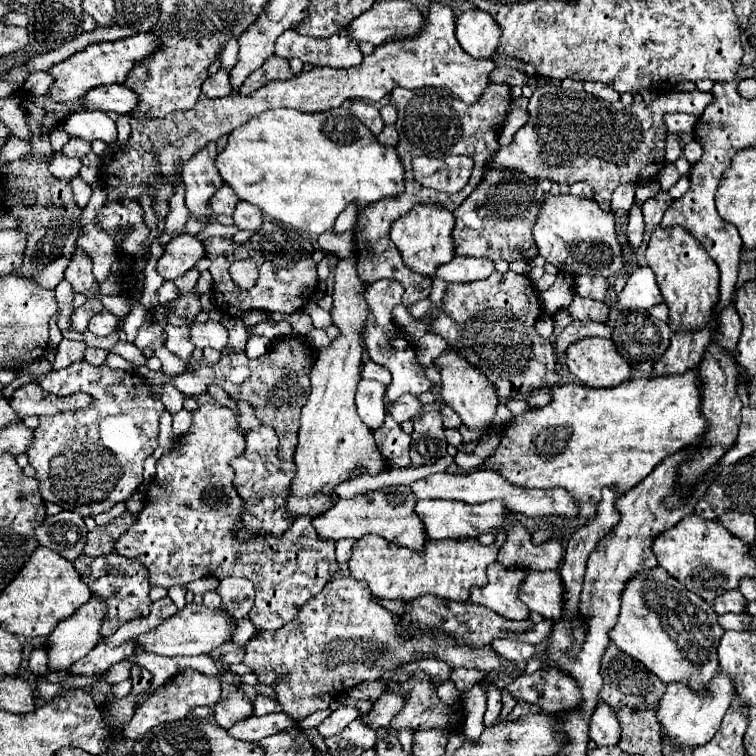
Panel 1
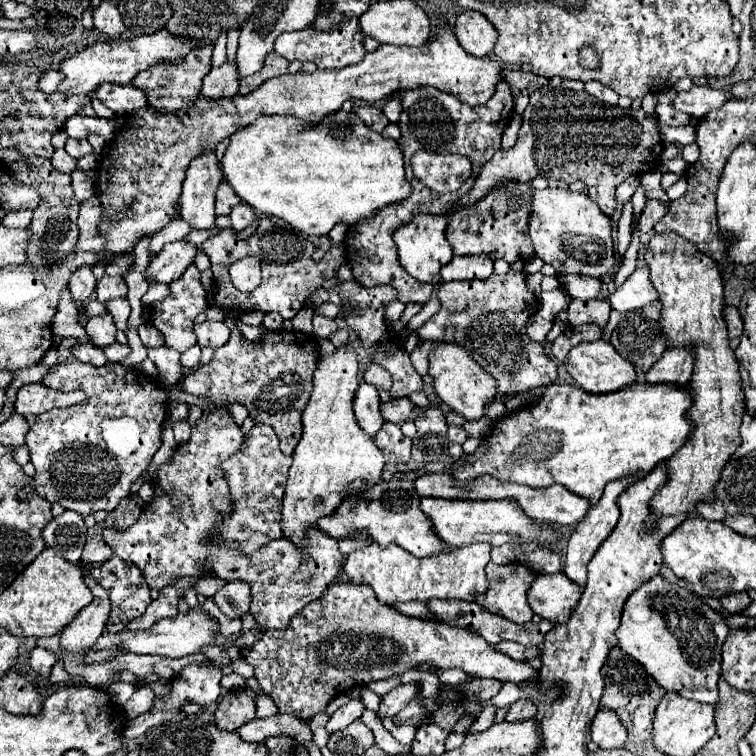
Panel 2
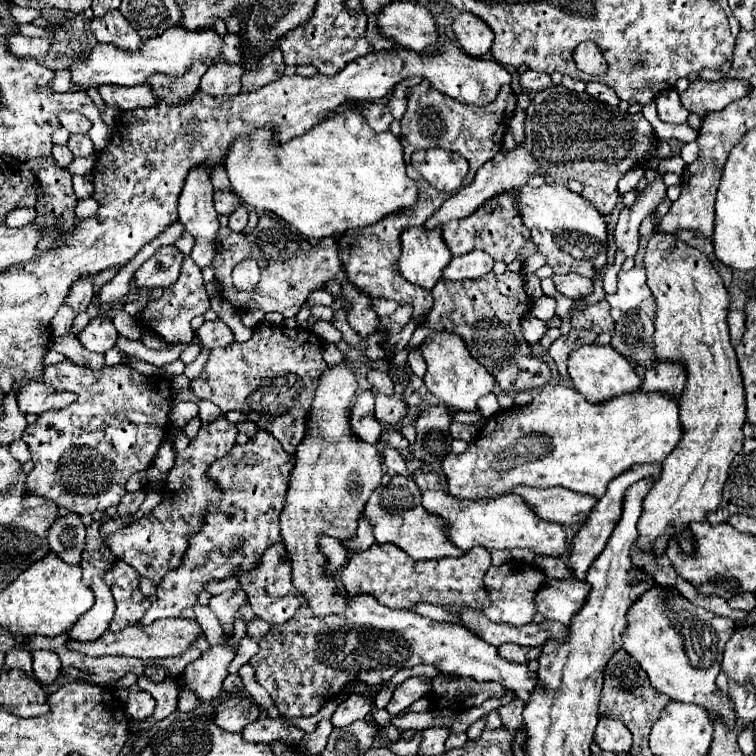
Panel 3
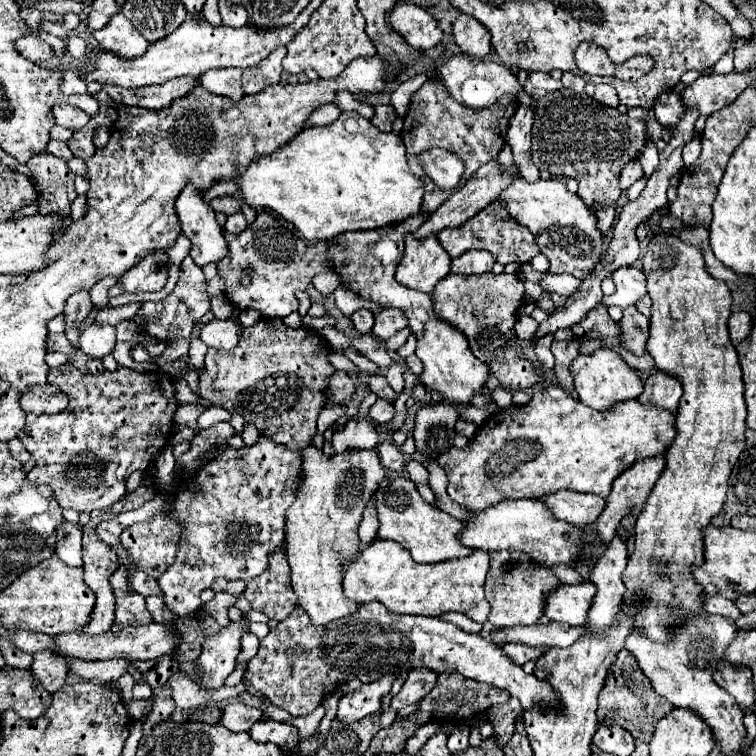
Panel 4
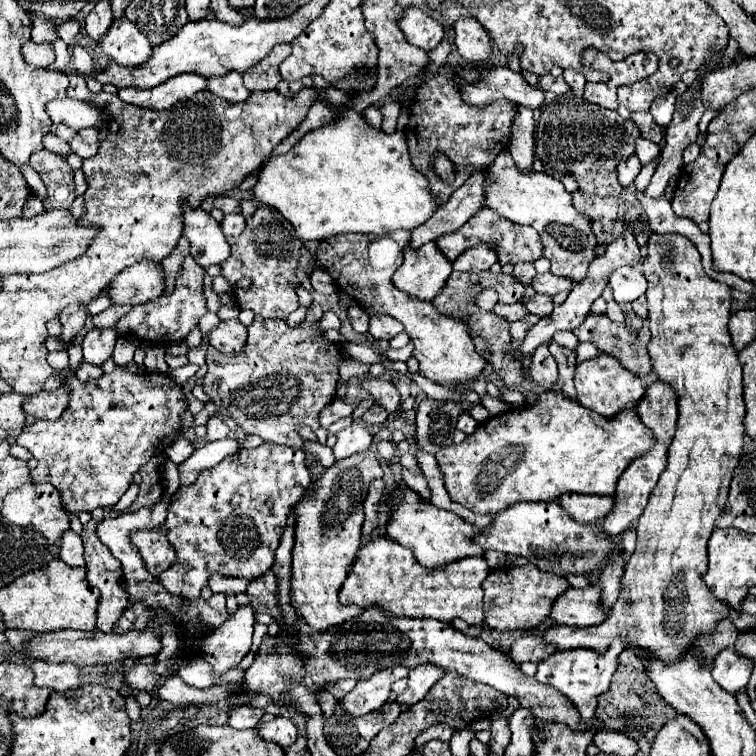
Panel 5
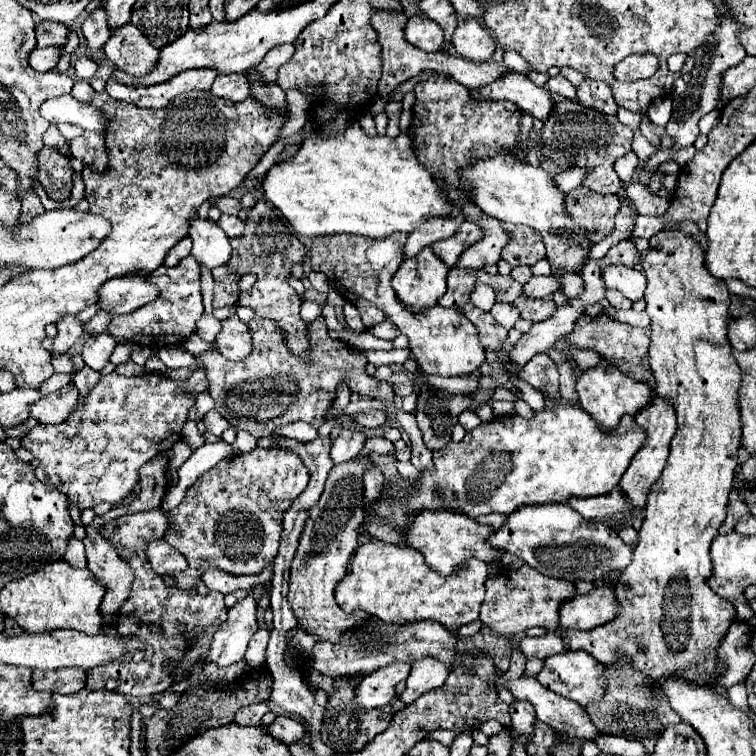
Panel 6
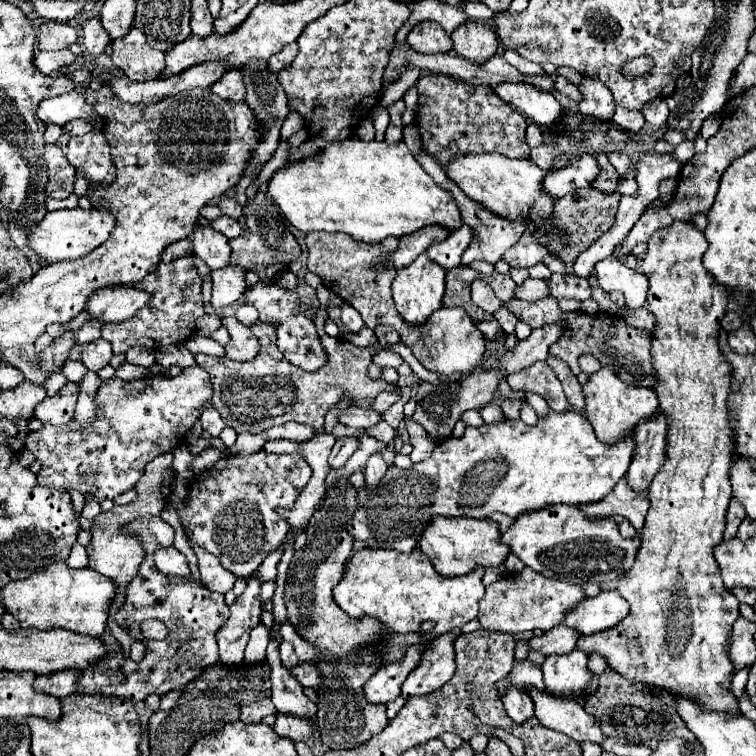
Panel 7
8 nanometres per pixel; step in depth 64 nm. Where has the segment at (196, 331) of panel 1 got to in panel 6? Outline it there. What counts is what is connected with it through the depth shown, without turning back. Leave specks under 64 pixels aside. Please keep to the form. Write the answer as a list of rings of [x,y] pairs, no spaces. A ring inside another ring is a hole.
[[[238,316],[222,320],[222,330],[216,336],[218,352],[228,360],[244,360],[252,352],[252,336],[244,322]]]

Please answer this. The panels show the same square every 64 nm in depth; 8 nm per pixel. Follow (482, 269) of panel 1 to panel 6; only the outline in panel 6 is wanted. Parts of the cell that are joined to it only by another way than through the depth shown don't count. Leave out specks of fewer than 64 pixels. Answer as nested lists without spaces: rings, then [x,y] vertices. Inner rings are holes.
[[[442,182],[442,188],[446,190],[446,194],[450,196],[452,204],[458,206],[458,210],[462,212],[464,220],[468,222],[476,222],[484,236],[482,240],[478,240],[476,244],[472,244],[458,260],[458,266],[462,268],[474,268],[474,270],[480,270],[484,264],[496,264],[500,260],[500,252],[502,248],[510,242],[510,236],[508,232],[502,228],[500,220],[480,212],[480,208],[476,208],[476,204],[472,204],[460,188],[454,188],[446,182]]]

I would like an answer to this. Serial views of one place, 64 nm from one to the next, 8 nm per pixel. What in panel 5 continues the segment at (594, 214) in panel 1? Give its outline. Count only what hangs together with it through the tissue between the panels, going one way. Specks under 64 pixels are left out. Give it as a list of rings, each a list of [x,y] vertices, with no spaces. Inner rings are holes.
[[[508,150],[500,152],[482,172],[486,176],[484,206],[514,224],[528,224],[538,230],[544,244],[544,256],[552,264],[550,272],[580,282],[586,276],[588,264],[596,258],[596,236],[592,234],[592,224],[586,216],[574,210],[572,196],[564,190],[564,184],[546,172],[528,174],[518,170]]]

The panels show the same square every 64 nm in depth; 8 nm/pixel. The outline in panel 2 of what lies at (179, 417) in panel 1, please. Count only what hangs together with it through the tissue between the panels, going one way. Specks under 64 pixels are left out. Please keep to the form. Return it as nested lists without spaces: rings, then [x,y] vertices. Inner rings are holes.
[[[186,420],[184,422],[176,422],[172,426],[172,430],[174,430],[174,436],[176,436],[178,444],[186,444],[190,440],[190,424]]]

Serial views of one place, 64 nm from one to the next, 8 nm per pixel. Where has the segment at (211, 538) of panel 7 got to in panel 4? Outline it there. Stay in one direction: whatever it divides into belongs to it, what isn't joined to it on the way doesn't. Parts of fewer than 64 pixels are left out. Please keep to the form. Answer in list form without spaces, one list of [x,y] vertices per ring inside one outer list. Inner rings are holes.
[[[260,436],[256,446],[240,450],[224,450],[216,460],[202,466],[194,484],[178,488],[170,512],[180,522],[182,534],[174,564],[158,578],[168,608],[176,616],[194,614],[200,604],[200,592],[210,588],[216,578],[228,580],[252,580],[268,568],[268,556],[284,542],[284,516],[290,504],[296,500],[296,490],[302,478],[302,454],[292,452],[274,440]]]

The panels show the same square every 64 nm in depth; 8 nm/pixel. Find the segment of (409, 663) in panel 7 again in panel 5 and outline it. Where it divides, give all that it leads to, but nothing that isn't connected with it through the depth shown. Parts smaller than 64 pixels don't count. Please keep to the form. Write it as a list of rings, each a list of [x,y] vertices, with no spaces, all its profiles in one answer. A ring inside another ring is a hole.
[[[394,666],[388,668],[384,672],[376,672],[372,678],[368,680],[360,680],[344,698],[342,698],[342,706],[346,710],[348,716],[364,716],[370,714],[374,710],[380,710],[392,692],[392,684],[400,678],[408,676],[408,668],[404,666]]]

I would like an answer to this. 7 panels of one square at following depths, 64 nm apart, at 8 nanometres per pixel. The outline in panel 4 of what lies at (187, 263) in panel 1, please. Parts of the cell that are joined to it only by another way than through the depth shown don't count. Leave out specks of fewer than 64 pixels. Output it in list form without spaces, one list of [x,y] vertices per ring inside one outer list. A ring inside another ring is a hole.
[[[166,252],[148,254],[136,268],[130,268],[124,276],[118,278],[118,284],[126,294],[136,292],[158,292],[166,286],[168,270],[166,270]]]

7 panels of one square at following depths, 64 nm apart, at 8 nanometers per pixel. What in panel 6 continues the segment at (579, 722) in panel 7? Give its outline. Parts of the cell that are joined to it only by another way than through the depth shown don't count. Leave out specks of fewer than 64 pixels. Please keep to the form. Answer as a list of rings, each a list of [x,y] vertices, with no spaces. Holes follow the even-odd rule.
[[[522,676],[520,680],[512,680],[506,686],[516,698],[530,700],[534,704],[536,718],[542,724],[568,734],[570,738],[596,740],[600,736],[600,732],[594,728],[590,716],[580,708],[580,704],[556,692],[550,692],[536,678]]]

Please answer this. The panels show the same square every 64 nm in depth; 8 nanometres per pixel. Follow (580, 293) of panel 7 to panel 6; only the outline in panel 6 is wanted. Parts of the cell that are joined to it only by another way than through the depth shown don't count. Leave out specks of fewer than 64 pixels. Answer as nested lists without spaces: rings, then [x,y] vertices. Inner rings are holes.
[[[572,274],[566,278],[558,278],[558,280],[560,280],[560,292],[564,292],[566,298],[580,296],[580,292],[584,292],[584,280],[580,274]]]

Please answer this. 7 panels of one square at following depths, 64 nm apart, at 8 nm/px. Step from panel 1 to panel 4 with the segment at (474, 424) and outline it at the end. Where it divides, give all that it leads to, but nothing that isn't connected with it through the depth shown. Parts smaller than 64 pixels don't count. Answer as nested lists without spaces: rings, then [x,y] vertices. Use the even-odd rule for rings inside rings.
[[[438,78],[426,80],[422,84],[422,88],[412,96],[410,110],[404,118],[402,140],[404,140],[406,152],[408,152],[410,170],[416,176],[420,176],[426,184],[426,172],[418,162],[418,154],[424,150],[430,150],[430,148],[444,148],[464,160],[464,164],[466,164],[466,170],[462,176],[462,184],[464,184],[482,164],[486,164],[498,156],[498,152],[506,144],[508,120],[512,118],[516,108],[518,108],[518,100],[514,100],[512,96],[504,96],[492,108],[474,110],[474,108],[462,106],[460,102],[456,102],[450,96],[448,88],[444,88],[444,84]],[[426,186],[422,216],[420,213],[409,217],[404,224],[388,226],[388,228],[380,228],[380,230],[344,232],[344,234],[336,236],[336,240],[328,242],[328,260],[330,260],[332,270],[340,276],[340,282],[348,290],[358,294],[360,298],[366,298],[370,302],[384,306],[384,308],[400,308],[404,312],[408,326],[418,340],[416,356],[422,360],[422,366],[424,366],[422,374],[418,376],[420,382],[426,384],[428,390],[436,390],[436,392],[444,394],[452,402],[466,404],[486,384],[488,366],[470,352],[468,340],[458,328],[452,328],[452,324],[444,324],[442,320],[438,320],[428,294],[400,286],[394,278],[396,266],[404,254],[404,236],[406,233],[415,232],[428,218],[428,214],[432,214],[448,196],[450,196],[450,192],[446,192],[442,188]]]

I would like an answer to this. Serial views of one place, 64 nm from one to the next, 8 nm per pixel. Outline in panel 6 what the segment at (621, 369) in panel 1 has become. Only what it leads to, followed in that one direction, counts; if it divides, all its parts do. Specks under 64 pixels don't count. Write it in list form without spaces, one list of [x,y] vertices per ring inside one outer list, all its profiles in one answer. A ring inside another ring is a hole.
[[[602,360],[596,368],[586,370],[576,384],[576,390],[580,394],[580,406],[598,422],[598,426],[602,428],[602,432],[610,434],[618,428],[622,416],[634,416],[636,412],[644,410],[646,404],[652,402],[654,392],[648,384],[642,382],[634,382],[628,376],[624,376],[612,362]]]

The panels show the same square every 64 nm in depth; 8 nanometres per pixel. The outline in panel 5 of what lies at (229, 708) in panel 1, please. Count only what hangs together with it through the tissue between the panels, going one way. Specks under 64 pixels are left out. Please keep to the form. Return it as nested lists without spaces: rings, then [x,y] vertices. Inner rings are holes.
[[[236,706],[230,710],[228,716],[228,724],[236,730],[244,730],[244,728],[256,728],[256,724],[260,722],[260,718],[264,716],[262,708],[254,708],[254,706]]]

